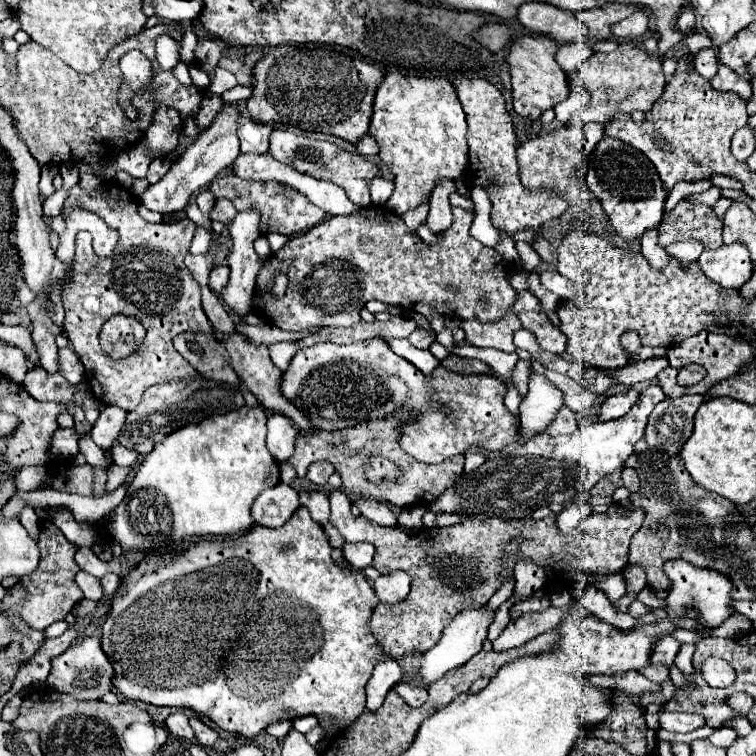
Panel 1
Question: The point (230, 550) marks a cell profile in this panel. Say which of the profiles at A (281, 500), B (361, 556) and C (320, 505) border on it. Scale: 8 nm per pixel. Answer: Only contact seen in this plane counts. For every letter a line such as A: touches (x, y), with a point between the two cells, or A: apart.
A: touches (280, 525)
B: touches (354, 570)
C: touches (311, 516)

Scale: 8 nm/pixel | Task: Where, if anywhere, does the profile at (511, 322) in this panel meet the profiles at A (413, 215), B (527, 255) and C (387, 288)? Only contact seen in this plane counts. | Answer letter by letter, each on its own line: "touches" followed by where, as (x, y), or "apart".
A: apart
B: apart
C: touches (486, 322)

